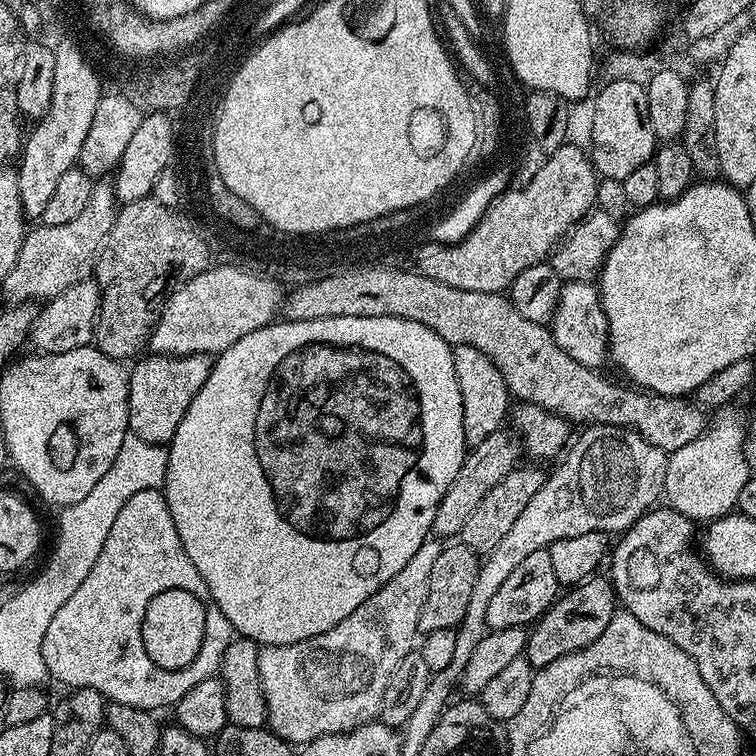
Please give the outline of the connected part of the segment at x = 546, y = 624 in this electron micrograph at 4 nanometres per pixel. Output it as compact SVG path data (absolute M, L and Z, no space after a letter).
M597 574L581 584L569 587L544 611L540 619L531 625L524 656L533 669L550 666L550 662L558 662L558 658L590 646L590 642L597 640L602 630L610 626L610 618L614 618L618 611L618 601L611 579L604 577L603 580L602 576Z

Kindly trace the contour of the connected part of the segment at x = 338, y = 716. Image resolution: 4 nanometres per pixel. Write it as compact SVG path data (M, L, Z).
M439 539L425 540L422 546L418 546L418 554L414 554L414 558L410 558L410 562L406 562L406 566L402 566L402 570L398 570L390 582L366 598L366 602L362 602L362 606L358 606L350 618L342 618L338 626L302 642L286 646L265 644L259 649L258 674L266 698L266 724L275 736L280 736L293 746L303 746L323 736L350 732L362 724L373 723L379 717L382 694L386 694L386 682L390 682L390 674L398 670L398 662L413 652L417 643L430 570L434 570L434 562L438 562L441 547Z

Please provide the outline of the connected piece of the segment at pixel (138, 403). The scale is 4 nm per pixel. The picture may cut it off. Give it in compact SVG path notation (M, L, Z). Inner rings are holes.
M148 354L137 359L128 373L129 433L142 438L142 442L167 446L178 430L178 422L186 418L186 410L190 410L194 394L198 394L198 390L202 390L202 382L210 378L212 361L213 357L209 354L189 356Z

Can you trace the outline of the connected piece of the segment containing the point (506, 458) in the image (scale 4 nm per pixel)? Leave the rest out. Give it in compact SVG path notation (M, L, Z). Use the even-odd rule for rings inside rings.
M508 430L490 434L490 438L471 445L467 449L460 473L454 478L454 482L450 482L448 492L438 506L438 514L432 523L432 532L440 538L459 537L470 514L478 510L478 502L482 502L482 498L486 498L486 494L490 494L490 490L494 490L494 486L498 486L498 482L502 482L502 478L506 478L506 474L510 474L512 469L517 467L519 460L516 459L519 456L522 456L522 445L519 439Z

